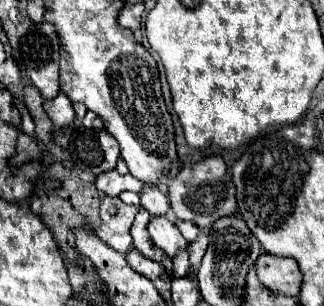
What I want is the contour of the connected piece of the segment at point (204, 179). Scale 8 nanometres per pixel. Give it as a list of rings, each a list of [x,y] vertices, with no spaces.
[[[208,156],[208,160],[202,160],[192,166],[184,166],[176,176],[172,176],[168,180],[168,196],[176,218],[190,220],[198,228],[208,228],[220,216],[234,214],[236,212],[234,184],[224,174],[226,174],[224,160],[220,156]]]

